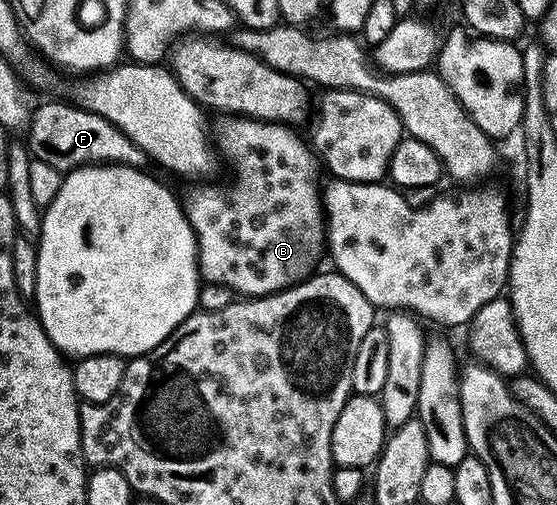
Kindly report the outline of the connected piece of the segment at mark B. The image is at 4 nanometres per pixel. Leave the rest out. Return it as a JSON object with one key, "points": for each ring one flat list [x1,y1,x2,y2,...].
{"points":[[220,115,216,118,216,129,214,125,214,145,218,150,219,156,228,161,232,161,232,186,229,189,215,189,212,183,200,183,197,189,189,191,182,197,184,213,188,216,190,227,196,236,196,261,200,264,201,278,210,285,225,285,232,290,233,294,239,295,244,299,254,297,265,297,271,293,280,293,290,285,295,285,301,279,307,278,309,274,317,268,316,260,320,257,320,249,326,245,326,230,324,227,324,206,322,204,322,180,316,172,321,172,322,165,312,146,307,140,299,137,295,128,286,124,276,124,274,121,260,121,253,117,237,115]]}

